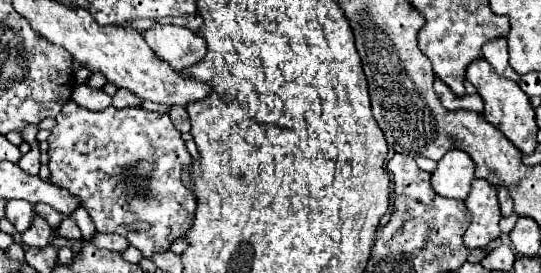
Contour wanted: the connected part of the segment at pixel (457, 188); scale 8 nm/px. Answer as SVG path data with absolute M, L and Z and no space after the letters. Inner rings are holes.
M453 149L443 155L431 175L431 185L437 195L449 199L465 199L475 179L475 163L467 153Z

